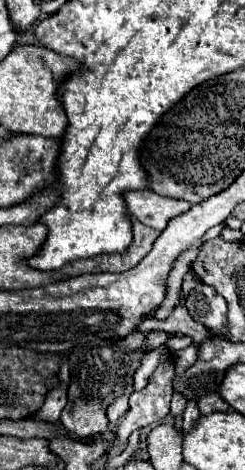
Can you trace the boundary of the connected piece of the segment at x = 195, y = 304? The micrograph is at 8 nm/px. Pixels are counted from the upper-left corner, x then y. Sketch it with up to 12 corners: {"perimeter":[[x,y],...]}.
{"perimeter":[[206,283],[186,297],[194,321],[226,333],[226,301]]}

